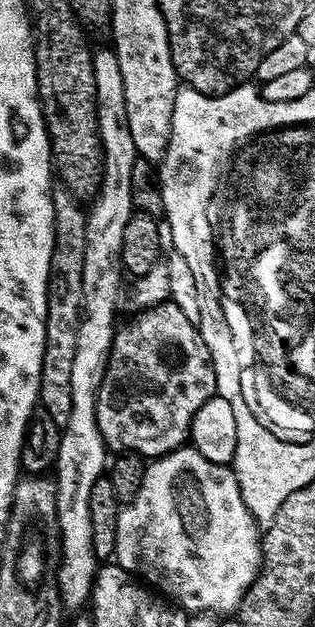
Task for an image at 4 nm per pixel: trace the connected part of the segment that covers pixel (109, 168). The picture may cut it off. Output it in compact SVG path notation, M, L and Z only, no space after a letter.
M106 46L99 52L95 51L92 59L96 74L98 133L102 143L102 184L98 187L98 195L93 197L91 204L94 205L89 205L86 218L82 319L78 321L76 358L72 358L72 411L68 413L68 422L61 425L62 437L60 438L58 463L52 472L56 486L56 514L58 515L56 537L58 536L59 542L62 543L62 557L58 560L56 583L62 599L62 607L66 610L80 610L85 607L91 592L94 591L94 577L100 567L100 561L95 558L92 550L92 517L88 515L88 497L92 491L92 482L96 482L107 471L108 449L102 441L100 426L96 422L96 406L98 404L98 387L106 373L106 364L110 360L110 347L116 331L114 315L118 312L118 295L122 292L124 269L119 263L119 256L121 254L121 240L124 238L124 228L128 225L134 212L132 206L132 166L140 159L136 146L132 142L132 130L128 130L128 110L124 102L124 78L120 74L120 62L116 58L113 47Z

